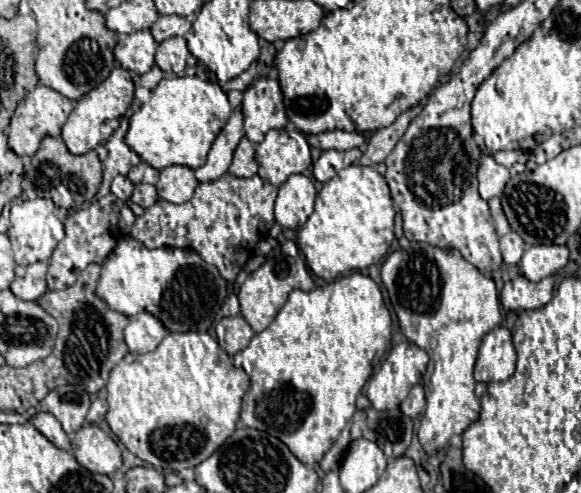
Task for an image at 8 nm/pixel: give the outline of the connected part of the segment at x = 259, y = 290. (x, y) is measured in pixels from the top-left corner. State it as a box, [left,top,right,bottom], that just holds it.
[239,256,313,332]

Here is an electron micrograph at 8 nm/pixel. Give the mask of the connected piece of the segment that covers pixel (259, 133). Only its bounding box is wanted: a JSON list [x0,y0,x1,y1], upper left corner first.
[241,78,287,144]

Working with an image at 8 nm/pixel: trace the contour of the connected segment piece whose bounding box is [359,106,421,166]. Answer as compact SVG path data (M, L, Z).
M415 106L415 108L407 110L403 116L400 115L391 126L377 130L377 132L369 138L367 150L363 152L363 156L361 156L359 162L361 162L363 166L375 166L375 164L383 162L383 160L389 156L389 152L395 148L395 144L401 140L401 136L405 134L409 122L411 122L419 112L421 112L421 106Z

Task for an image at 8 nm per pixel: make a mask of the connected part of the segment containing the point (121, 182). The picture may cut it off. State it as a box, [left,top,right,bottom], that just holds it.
[111,176,133,200]

